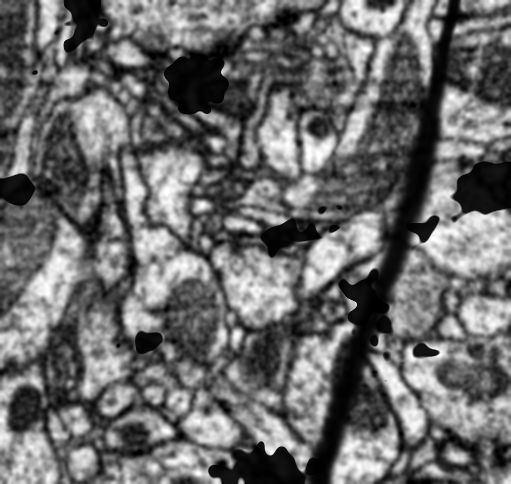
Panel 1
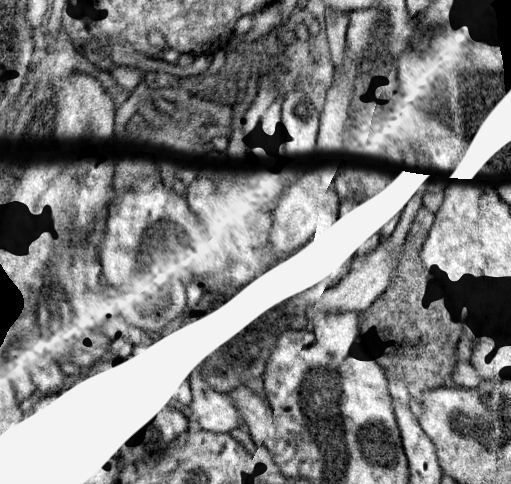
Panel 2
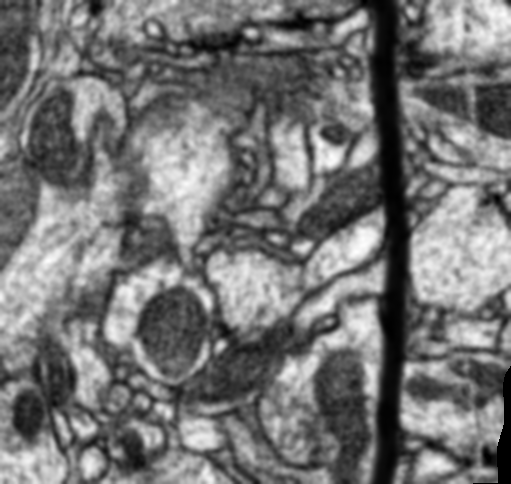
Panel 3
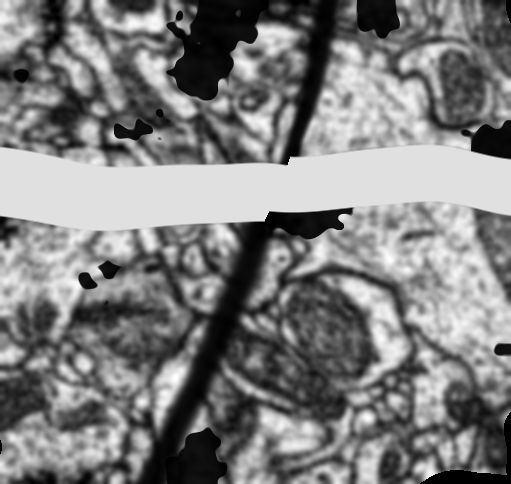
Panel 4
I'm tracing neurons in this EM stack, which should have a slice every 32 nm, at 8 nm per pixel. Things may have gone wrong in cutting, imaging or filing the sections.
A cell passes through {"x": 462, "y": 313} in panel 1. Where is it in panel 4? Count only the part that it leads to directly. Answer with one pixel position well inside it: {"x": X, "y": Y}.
{"x": 10, "y": 352}

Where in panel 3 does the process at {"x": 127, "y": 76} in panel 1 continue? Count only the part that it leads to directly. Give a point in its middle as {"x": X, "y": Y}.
{"x": 133, "y": 71}

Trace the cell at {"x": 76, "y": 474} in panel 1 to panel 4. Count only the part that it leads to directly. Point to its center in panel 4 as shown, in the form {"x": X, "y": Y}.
{"x": 428, "y": 469}

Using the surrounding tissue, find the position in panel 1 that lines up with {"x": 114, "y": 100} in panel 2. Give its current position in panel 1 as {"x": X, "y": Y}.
{"x": 127, "y": 105}

